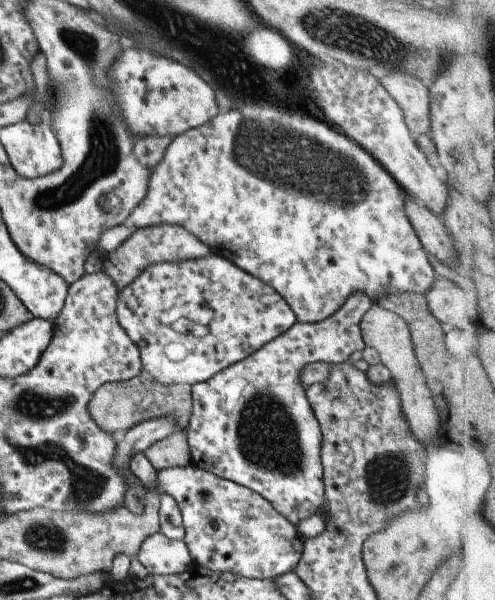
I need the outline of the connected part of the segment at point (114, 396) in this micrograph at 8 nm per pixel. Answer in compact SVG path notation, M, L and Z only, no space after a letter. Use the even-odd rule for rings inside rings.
M141 372L131 380L101 385L94 392L94 397L88 402L87 408L90 417L99 425L99 428L113 436L121 436L141 421L165 415L173 415L176 418L176 430L185 430L192 413L192 396L190 385L164 385L151 380L147 374Z

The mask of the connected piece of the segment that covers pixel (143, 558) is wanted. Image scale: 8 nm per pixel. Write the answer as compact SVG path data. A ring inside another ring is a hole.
M159 532L145 538L133 559L138 560L149 575L174 575L184 571L192 561L187 545L182 540L168 539Z

